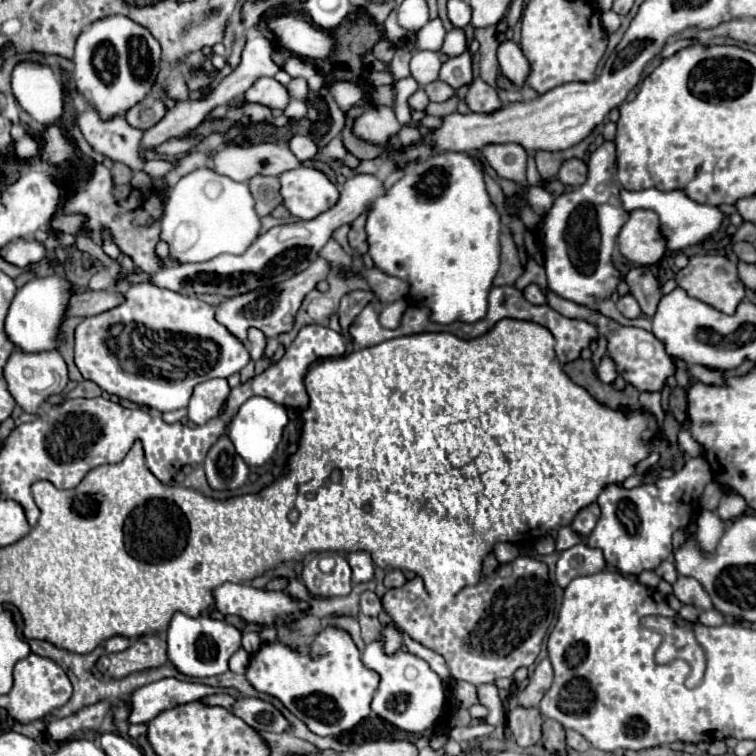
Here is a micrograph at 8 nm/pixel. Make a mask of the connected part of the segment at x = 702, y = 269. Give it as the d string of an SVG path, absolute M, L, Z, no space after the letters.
M692 256L688 266L682 268L678 274L676 274L676 284L680 288L684 288L692 298L698 298L698 300L704 300L706 304L718 308L720 312L724 314L734 314L738 304L744 300L746 296L746 288L742 284L742 280L738 278L738 270L736 270L736 262L724 258L724 256Z

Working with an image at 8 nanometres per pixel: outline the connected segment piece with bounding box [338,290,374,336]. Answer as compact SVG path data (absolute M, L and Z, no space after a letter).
M354 290L342 298L338 314L340 314L340 326L344 330L344 336L348 336L350 324L362 312L362 308L372 300L374 300L374 292L364 292L364 290Z

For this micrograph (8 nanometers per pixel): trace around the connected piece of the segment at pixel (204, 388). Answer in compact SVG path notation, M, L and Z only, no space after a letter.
M206 380L204 384L198 384L188 404L188 418L196 424L206 424L216 418L228 394L230 388L226 380Z

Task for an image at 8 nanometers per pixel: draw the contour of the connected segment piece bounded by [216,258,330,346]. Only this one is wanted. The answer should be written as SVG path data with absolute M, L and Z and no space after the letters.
M316 258L304 272L276 284L270 288L254 288L250 292L232 296L222 300L216 306L216 320L228 328L228 332L232 336L236 336L244 346L250 346L248 340L248 328L258 328L264 332L266 338L278 338L280 334L286 334L294 328L294 320L296 320L296 312L300 310L300 304L304 300L304 296L308 292L312 292L316 288L316 284L320 280L326 278L326 274L330 272L330 264L324 258Z

